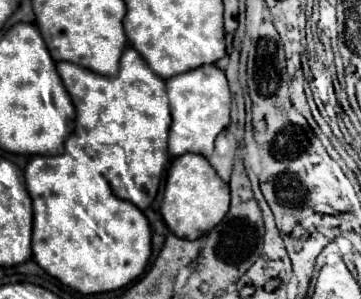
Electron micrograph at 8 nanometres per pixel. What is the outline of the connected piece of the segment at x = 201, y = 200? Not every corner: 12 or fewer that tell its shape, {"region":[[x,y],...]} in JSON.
{"region":[[199,154],[177,156],[161,216],[197,240],[229,210],[229,186]]}

